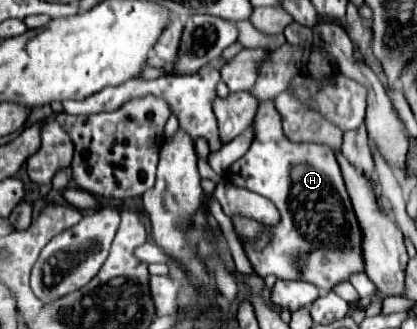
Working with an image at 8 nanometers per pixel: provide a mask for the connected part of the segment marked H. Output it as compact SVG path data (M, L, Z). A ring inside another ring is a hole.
M272 102L260 104L254 122L256 122L256 134L254 134L252 146L250 146L250 150L230 168L228 176L230 176L230 182L232 182L232 184L244 186L244 188L248 188L248 190L252 190L252 192L256 192L256 194L260 194L260 196L272 200L274 206L276 206L278 212L280 212L280 224L272 228L272 232L274 232L274 242L272 242L272 246L268 246L268 250L262 250L260 254L252 252L252 250L246 250L246 254L248 254L248 258L250 258L254 270L258 272L258 276L270 276L270 274L274 274L276 278L306 280L306 282L316 284L316 286L322 288L322 290L332 290L336 284L348 282L352 274L364 272L364 256L362 256L362 238L364 238L364 234L362 234L362 228L360 228L360 224L358 224L358 220L356 220L354 206L352 206L352 200L350 200L350 196L348 196L348 190L346 190L346 184L344 184L344 176L342 176L342 172L340 172L340 164L338 164L334 152L332 152L328 146L324 146L324 144L312 144L312 142L300 142L300 144L296 144L296 142L290 142L290 140L284 136L284 132L282 132L282 120L280 120L280 114L276 112L276 108L274 108Z

